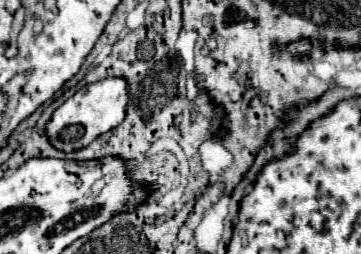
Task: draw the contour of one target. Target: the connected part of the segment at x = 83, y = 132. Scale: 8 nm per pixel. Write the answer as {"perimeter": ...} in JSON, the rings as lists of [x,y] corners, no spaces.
{"perimeter":[[[106,78],[94,84],[84,86],[72,98],[68,98],[60,108],[54,110],[52,118],[46,124],[48,142],[62,152],[74,152],[86,148],[100,134],[116,128],[124,120],[128,102],[128,90],[124,78]]]}

